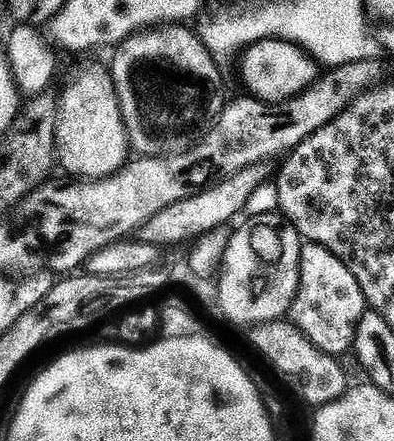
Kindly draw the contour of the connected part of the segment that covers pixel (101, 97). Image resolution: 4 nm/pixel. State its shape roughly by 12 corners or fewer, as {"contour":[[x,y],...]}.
{"contour":[[105,68],[60,93],[57,164],[109,179],[130,139]]}

